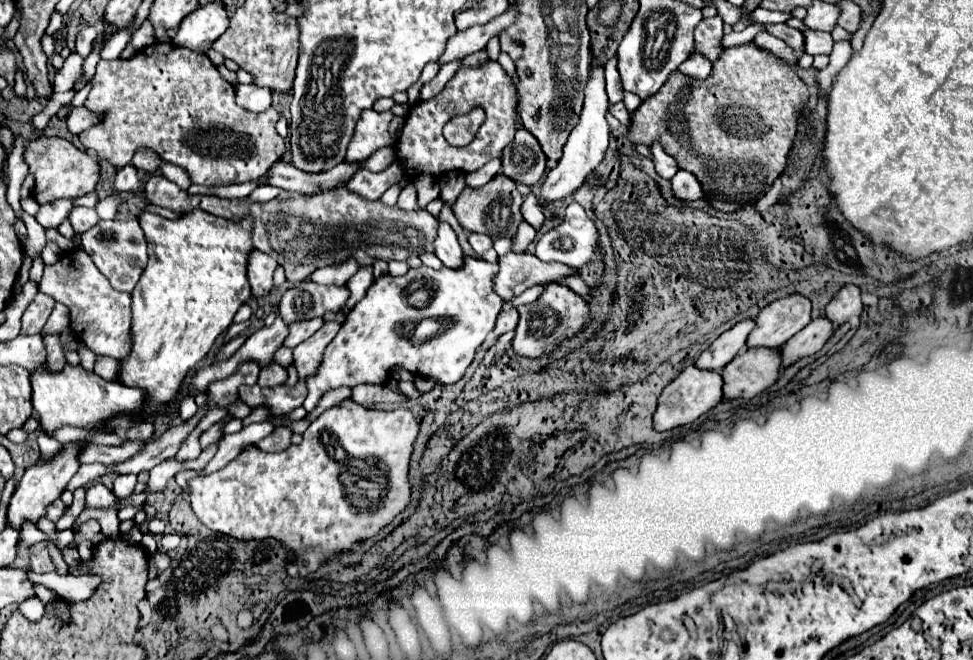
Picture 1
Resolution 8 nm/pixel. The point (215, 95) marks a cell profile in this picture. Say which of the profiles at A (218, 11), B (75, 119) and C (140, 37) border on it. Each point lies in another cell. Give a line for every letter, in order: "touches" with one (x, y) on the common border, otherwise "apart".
A: touches (188, 48)
B: touches (95, 113)
C: touches (146, 47)

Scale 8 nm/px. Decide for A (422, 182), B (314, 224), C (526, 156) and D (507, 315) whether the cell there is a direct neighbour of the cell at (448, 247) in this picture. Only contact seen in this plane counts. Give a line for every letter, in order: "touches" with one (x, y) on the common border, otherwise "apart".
A: apart
B: touches (434, 236)
C: apart
D: apart

